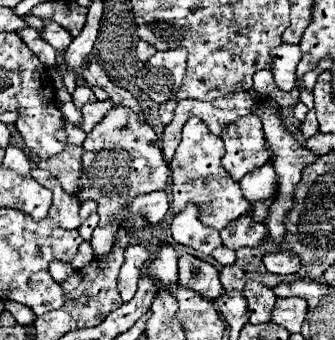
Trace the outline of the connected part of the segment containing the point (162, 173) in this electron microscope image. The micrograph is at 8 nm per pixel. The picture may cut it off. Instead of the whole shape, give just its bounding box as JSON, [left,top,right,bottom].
[77,106,169,256]

